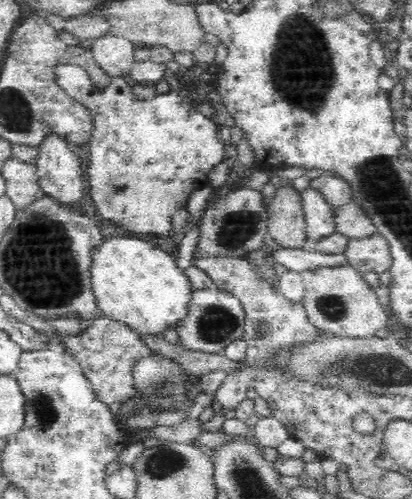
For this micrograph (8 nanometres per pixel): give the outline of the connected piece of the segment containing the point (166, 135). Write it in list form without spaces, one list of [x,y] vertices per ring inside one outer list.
[[[56,61],[54,68],[54,76],[57,83],[61,86],[63,91],[68,97],[74,98],[76,101],[86,105],[92,117],[94,117],[94,132],[92,132],[92,140],[89,143],[89,164],[88,164],[88,176],[90,182],[90,196],[94,201],[94,204],[98,211],[98,218],[105,218],[106,220],[113,221],[114,223],[122,226],[124,230],[132,230],[132,232],[140,232],[140,234],[152,234],[152,235],[170,235],[172,229],[172,216],[174,216],[176,210],[186,206],[187,200],[190,195],[196,191],[208,186],[210,179],[208,173],[214,166],[220,164],[224,160],[224,145],[225,137],[219,136],[218,125],[216,125],[206,114],[202,114],[200,110],[196,109],[195,96],[192,94],[191,84],[185,81],[176,81],[171,78],[171,86],[168,92],[164,94],[158,94],[158,96],[152,96],[151,100],[137,100],[133,95],[133,82],[129,77],[111,77],[110,82],[105,86],[104,90],[98,89],[93,86],[92,79],[89,77],[87,70],[78,65],[62,64]]]

